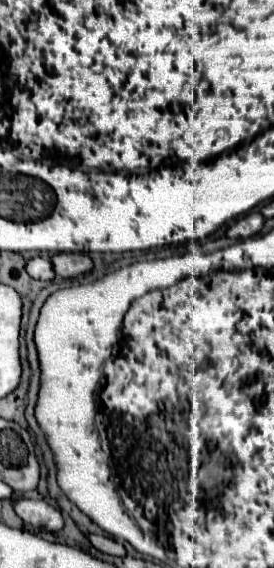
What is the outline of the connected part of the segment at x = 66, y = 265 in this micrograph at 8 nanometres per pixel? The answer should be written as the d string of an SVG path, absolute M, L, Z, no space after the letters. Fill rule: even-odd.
M55 254L51 258L51 264L53 264L53 272L55 276L59 278L75 278L79 274L85 274L93 268L93 262L89 256L85 254Z

